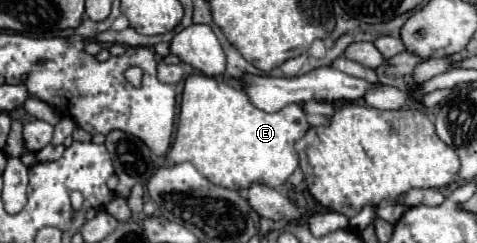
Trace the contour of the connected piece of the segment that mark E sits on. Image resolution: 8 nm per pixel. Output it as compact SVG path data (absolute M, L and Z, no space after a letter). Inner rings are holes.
M189 75L185 79L183 99L181 99L181 113L179 113L179 125L177 125L177 137L167 153L169 163L185 163L191 161L195 169L213 181L215 185L227 187L227 189L247 189L247 185L263 183L267 187L281 187L287 177L299 167L299 157L295 151L295 141L301 139L309 129L309 123L305 121L305 111L299 103L287 105L279 113L263 113L261 109L253 107L247 93L243 89L235 89L227 85L225 81L207 77L207 75Z

